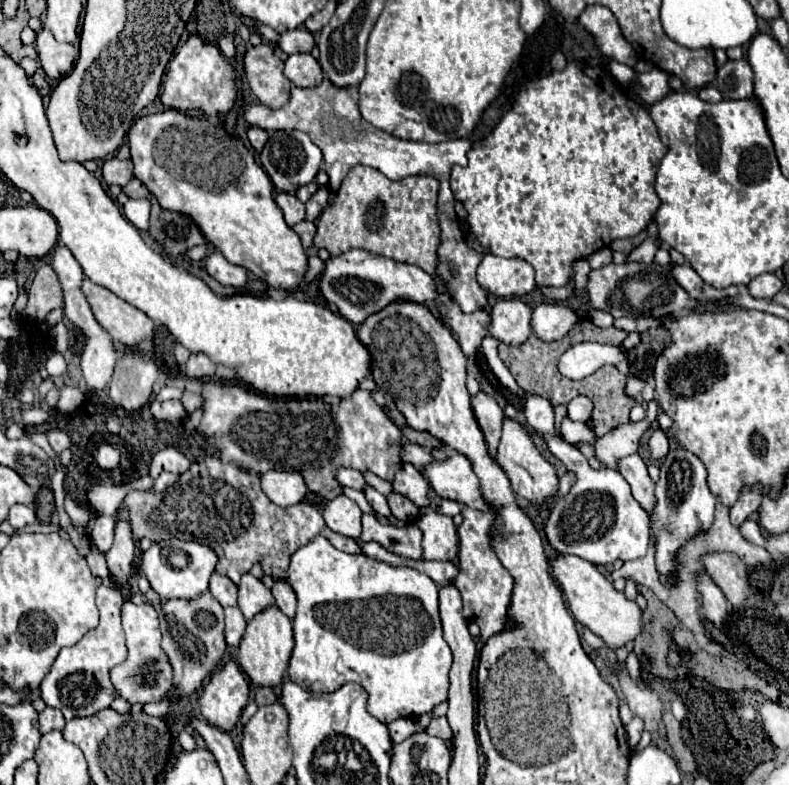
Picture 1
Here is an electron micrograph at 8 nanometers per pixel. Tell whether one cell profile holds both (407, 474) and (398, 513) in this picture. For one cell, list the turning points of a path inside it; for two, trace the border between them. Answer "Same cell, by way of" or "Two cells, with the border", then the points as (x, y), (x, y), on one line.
Two cells, with the border (393, 491), (411, 499), (419, 509)

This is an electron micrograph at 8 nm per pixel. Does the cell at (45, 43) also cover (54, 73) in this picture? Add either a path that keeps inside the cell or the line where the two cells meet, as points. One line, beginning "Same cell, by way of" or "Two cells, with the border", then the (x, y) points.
Same cell, by way of (48, 58)

